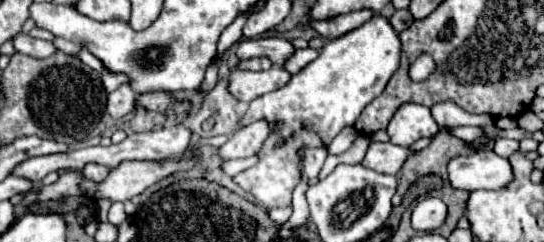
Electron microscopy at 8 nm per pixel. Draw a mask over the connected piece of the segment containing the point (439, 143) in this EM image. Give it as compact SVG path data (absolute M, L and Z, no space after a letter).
M440 129L428 147L416 151L414 155L410 155L406 159L406 163L402 165L402 169L396 173L398 179L398 191L392 199L394 205L400 205L404 193L408 191L408 187L424 175L436 173L440 175L444 181L448 181L448 163L454 157L462 157L462 155L470 155L472 147L468 141L462 141L458 137L454 137L450 133L450 129Z

